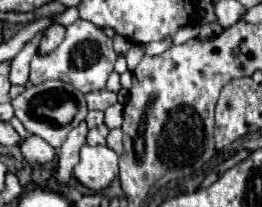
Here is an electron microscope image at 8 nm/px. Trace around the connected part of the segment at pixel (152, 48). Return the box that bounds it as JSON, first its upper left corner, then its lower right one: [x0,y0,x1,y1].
[146,38,172,56]

